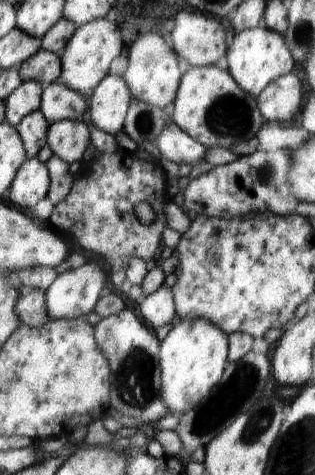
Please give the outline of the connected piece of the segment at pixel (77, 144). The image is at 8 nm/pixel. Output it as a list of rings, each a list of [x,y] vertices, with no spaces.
[[[64,120],[52,124],[49,145],[67,164],[81,162],[92,143],[92,131],[82,120]]]

